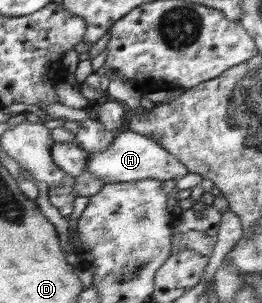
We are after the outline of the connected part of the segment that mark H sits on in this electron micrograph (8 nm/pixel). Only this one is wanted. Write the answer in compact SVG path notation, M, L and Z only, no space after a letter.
M128 130L115 134L110 146L102 152L94 152L86 160L86 171L92 173L102 183L128 183L142 179L160 179L160 181L179 180L188 175L188 168L170 151L164 149L156 139Z

